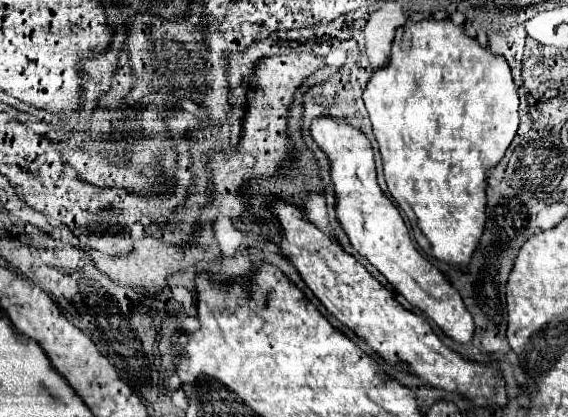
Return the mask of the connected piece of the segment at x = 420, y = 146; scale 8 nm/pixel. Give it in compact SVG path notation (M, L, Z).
M449 20L407 22L397 30L391 62L373 72L363 92L363 102L383 156L385 182L407 214L417 244L427 256L467 270L487 218L487 170L501 162L519 124L519 96L509 64L481 48L477 40L465 34L463 26L455 26Z

